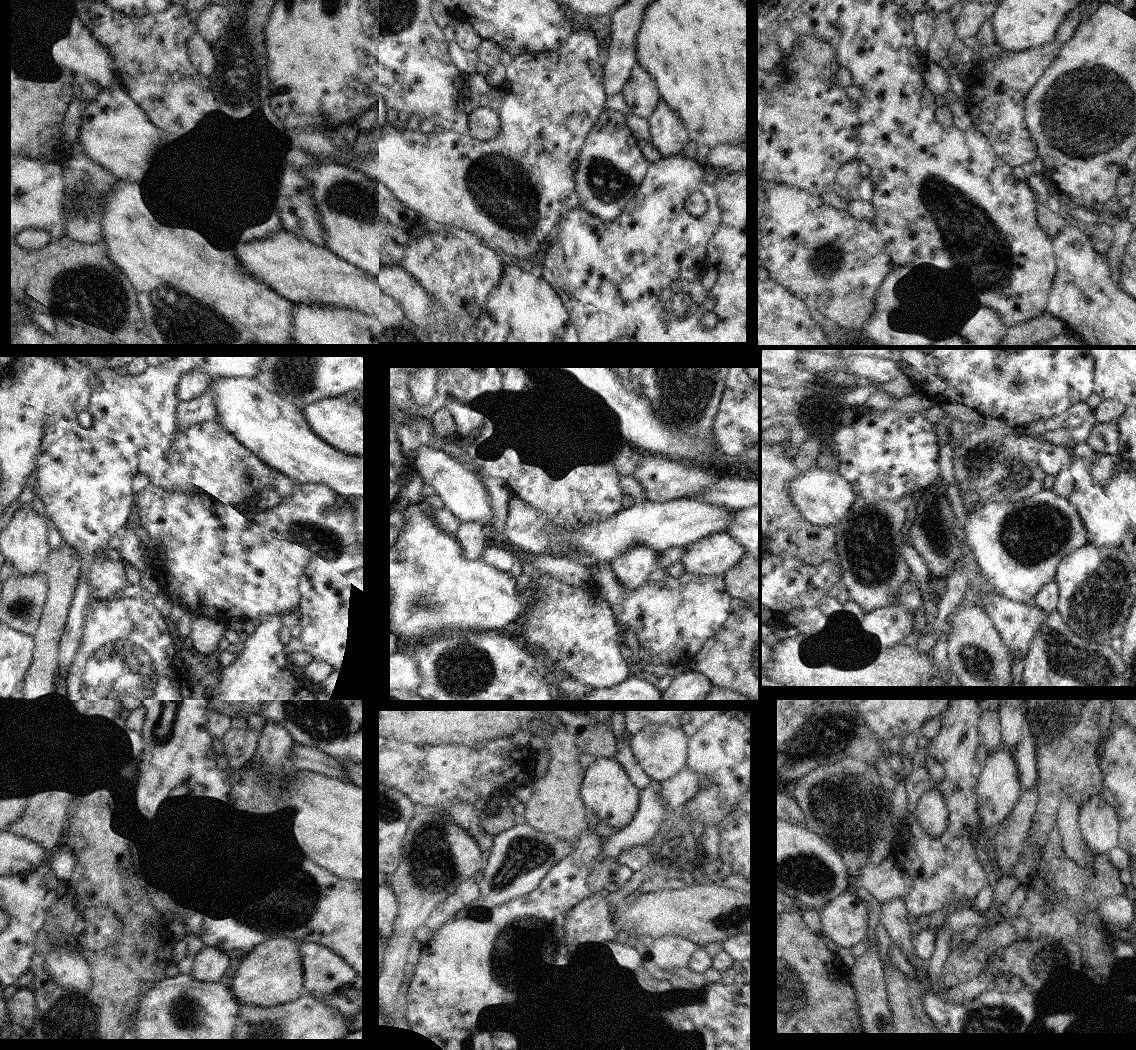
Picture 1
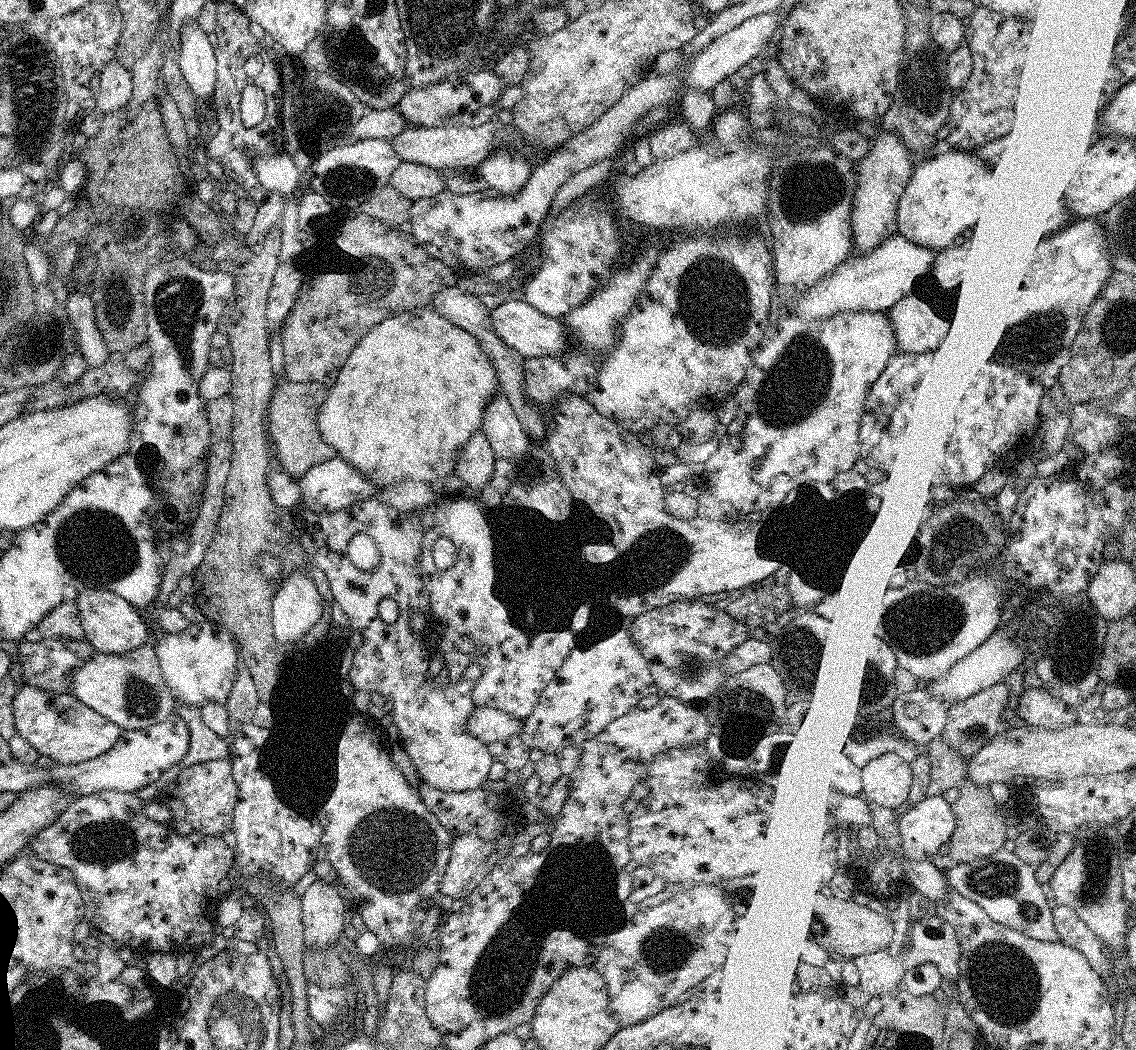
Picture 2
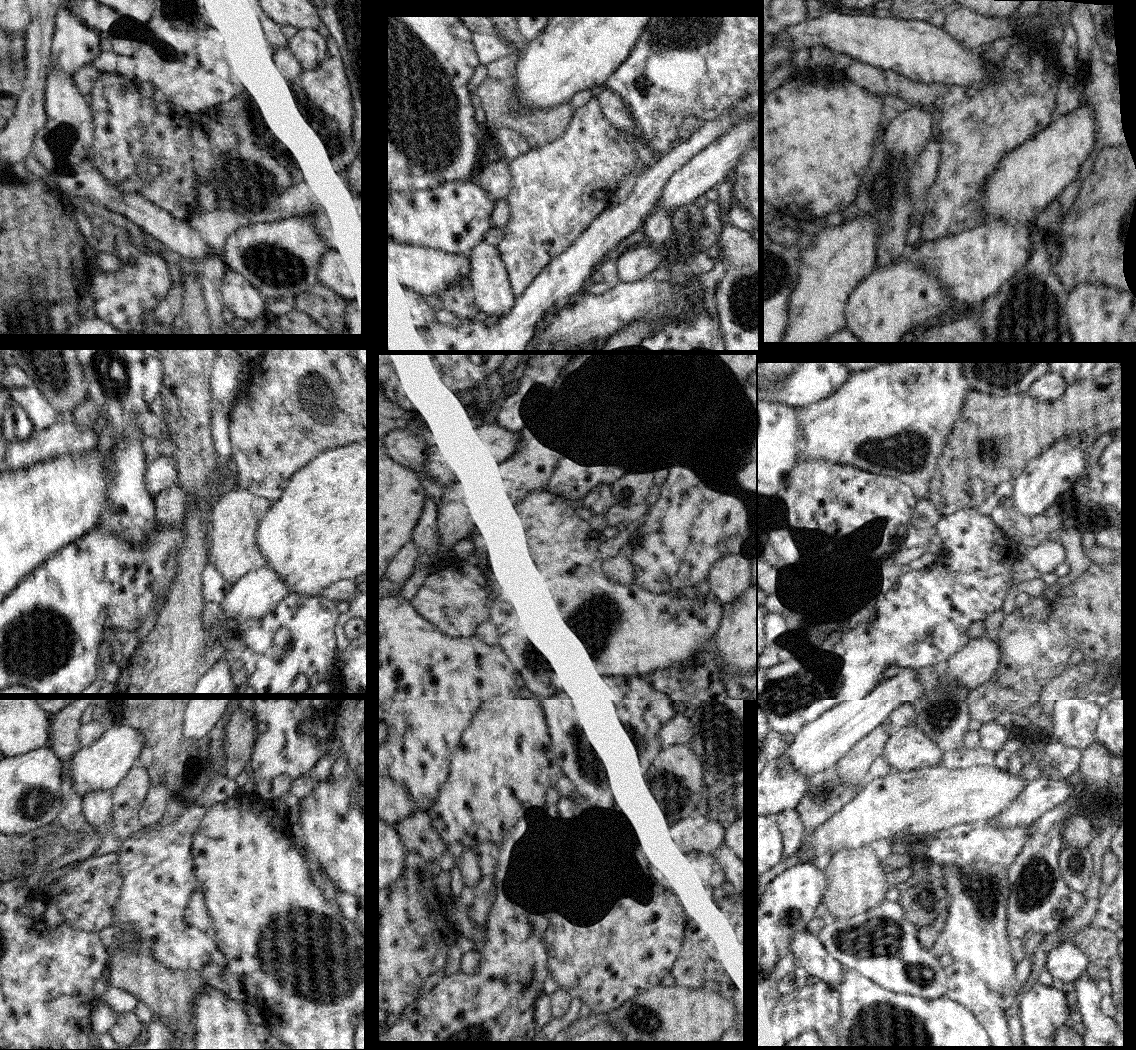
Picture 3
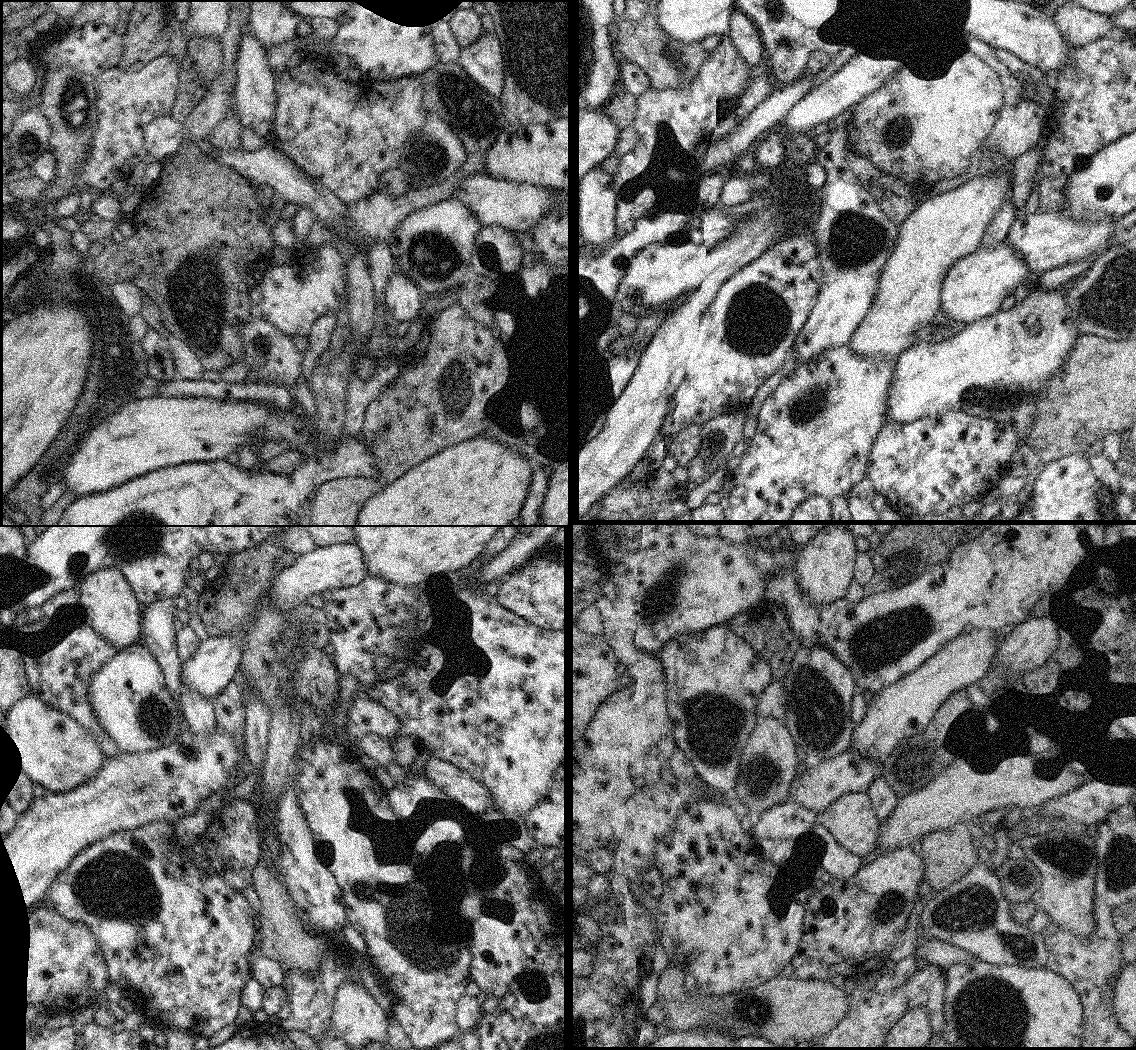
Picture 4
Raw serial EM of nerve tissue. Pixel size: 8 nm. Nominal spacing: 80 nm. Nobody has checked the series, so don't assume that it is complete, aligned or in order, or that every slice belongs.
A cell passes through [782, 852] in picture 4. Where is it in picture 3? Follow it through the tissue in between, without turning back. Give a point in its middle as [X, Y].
[702, 869]

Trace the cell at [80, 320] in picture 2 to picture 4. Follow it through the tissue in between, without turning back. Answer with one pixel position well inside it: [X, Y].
[190, 368]

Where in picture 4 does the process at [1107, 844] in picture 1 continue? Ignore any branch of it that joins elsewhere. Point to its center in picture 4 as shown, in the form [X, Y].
[165, 135]

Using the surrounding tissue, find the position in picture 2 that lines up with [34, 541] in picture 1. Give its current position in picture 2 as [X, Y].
[314, 903]

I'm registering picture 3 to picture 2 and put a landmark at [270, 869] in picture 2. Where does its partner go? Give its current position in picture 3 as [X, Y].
[150, 967]

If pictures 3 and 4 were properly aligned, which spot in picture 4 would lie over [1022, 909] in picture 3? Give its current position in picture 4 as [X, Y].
[1113, 887]

